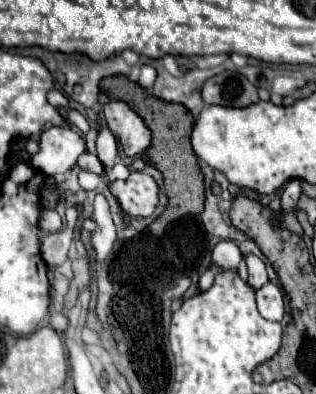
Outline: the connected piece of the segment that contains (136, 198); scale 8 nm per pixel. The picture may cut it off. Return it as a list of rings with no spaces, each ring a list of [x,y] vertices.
[[[131,172],[129,180],[109,182],[109,192],[119,200],[125,222],[151,216],[159,204],[159,186],[145,172]]]

